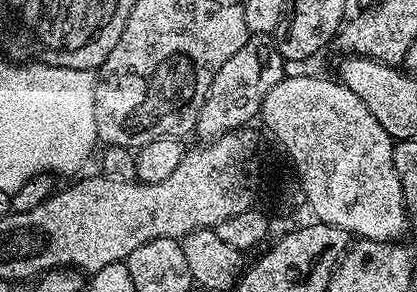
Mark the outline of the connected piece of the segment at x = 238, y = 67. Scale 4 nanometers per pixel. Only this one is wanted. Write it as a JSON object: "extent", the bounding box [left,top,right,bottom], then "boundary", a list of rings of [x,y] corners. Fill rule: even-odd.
{"extent":[195,34,286,140],"boundary":[[[253,34],[248,37],[246,44],[214,72],[214,80],[210,80],[210,92],[206,92],[206,100],[200,109],[196,121],[195,137],[211,140],[229,134],[231,130],[247,127],[251,118],[255,119],[260,113],[260,105],[266,92],[274,84],[286,77],[286,60],[280,55],[275,41],[266,34]]]}

